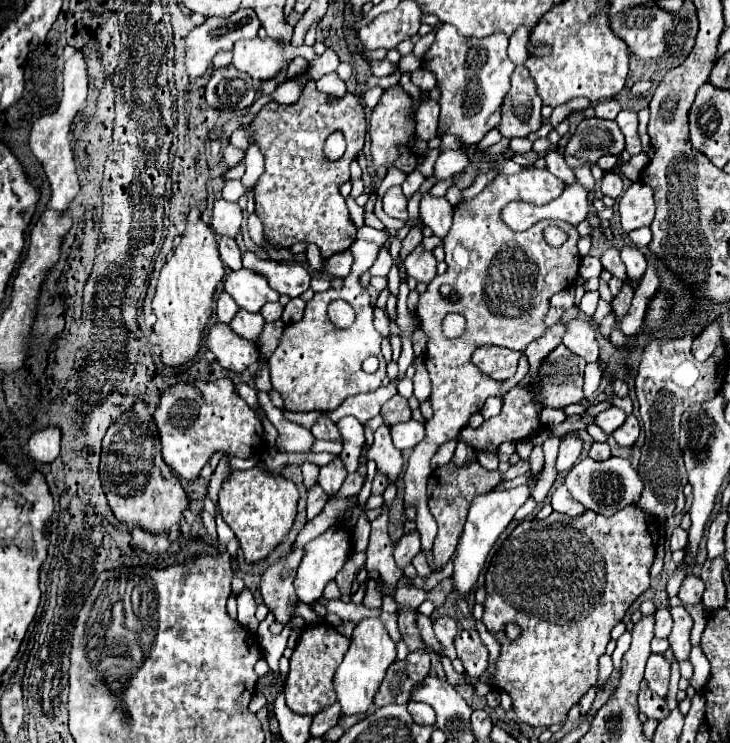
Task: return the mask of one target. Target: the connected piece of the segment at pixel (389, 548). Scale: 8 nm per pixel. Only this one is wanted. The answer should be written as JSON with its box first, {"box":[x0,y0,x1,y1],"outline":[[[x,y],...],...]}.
{"box":[367,506,401,596],"outline":[[[381,506],[381,514],[371,522],[371,540],[367,548],[367,568],[377,568],[379,576],[385,580],[389,590],[385,594],[393,596],[393,586],[401,578],[401,570],[395,566],[393,560],[393,544],[387,536],[387,522],[389,522],[389,506]]]}

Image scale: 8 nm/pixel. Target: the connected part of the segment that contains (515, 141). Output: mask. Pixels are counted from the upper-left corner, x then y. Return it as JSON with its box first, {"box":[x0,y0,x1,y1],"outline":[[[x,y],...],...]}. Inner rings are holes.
{"box":[510,138,532,155],"outline":[[[513,138],[510,142],[510,149],[516,153],[523,155],[532,149],[532,142],[527,138]]]}

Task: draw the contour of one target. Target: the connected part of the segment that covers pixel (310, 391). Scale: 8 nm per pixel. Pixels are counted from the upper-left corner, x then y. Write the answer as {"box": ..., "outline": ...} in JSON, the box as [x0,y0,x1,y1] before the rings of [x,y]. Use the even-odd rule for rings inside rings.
{"box":[269,240,387,412],"outline":[[[355,240],[351,246],[353,252],[353,266],[351,274],[345,278],[345,284],[341,290],[329,288],[327,292],[315,294],[305,308],[305,314],[299,322],[293,322],[285,326],[283,336],[279,340],[277,350],[269,358],[269,370],[273,388],[283,396],[285,408],[289,412],[309,412],[309,410],[335,410],[343,404],[345,398],[361,394],[361,392],[373,392],[381,386],[381,380],[387,376],[387,362],[381,354],[381,334],[373,326],[373,308],[369,302],[367,290],[359,284],[359,276],[365,274],[377,254],[379,246],[365,240]],[[333,300],[347,300],[355,312],[357,318],[349,328],[337,328],[327,318],[327,304]],[[377,356],[379,358],[379,370],[373,374],[365,374],[361,364],[365,358]]]}

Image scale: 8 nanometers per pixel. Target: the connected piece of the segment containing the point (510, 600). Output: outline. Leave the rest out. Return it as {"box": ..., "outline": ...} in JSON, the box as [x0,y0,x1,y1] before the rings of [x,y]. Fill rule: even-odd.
{"box":[483,506,659,726],"outline":[[[629,506],[623,508],[621,512],[617,512],[611,518],[605,518],[593,510],[585,510],[581,516],[571,518],[559,512],[551,512],[551,516],[539,520],[523,520],[509,536],[507,540],[501,544],[501,548],[497,550],[497,554],[493,556],[487,574],[485,574],[485,590],[487,590],[487,600],[485,600],[485,614],[483,614],[483,624],[487,626],[487,630],[499,640],[501,644],[501,656],[497,662],[497,672],[495,672],[495,682],[499,688],[503,688],[511,700],[513,700],[513,710],[517,714],[517,718],[525,724],[531,726],[557,726],[563,724],[567,720],[567,712],[577,704],[577,700],[591,688],[597,684],[597,660],[599,656],[605,654],[605,646],[611,640],[611,630],[615,624],[619,624],[625,616],[625,612],[629,610],[629,606],[649,588],[649,568],[653,564],[655,558],[655,550],[657,550],[657,542],[659,542],[659,520],[649,514],[645,514],[639,506]],[[505,624],[517,624],[521,628],[521,634],[515,640],[509,640],[505,636]]]}

